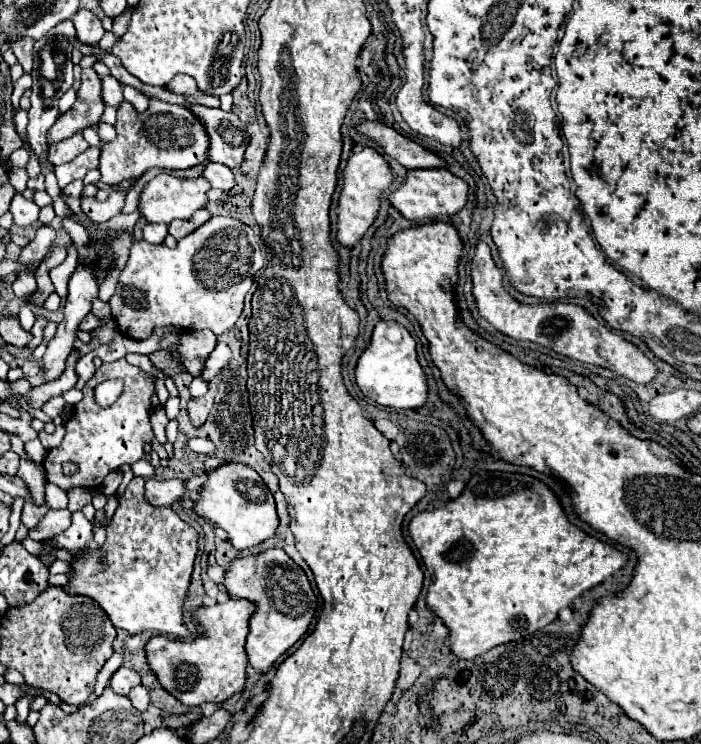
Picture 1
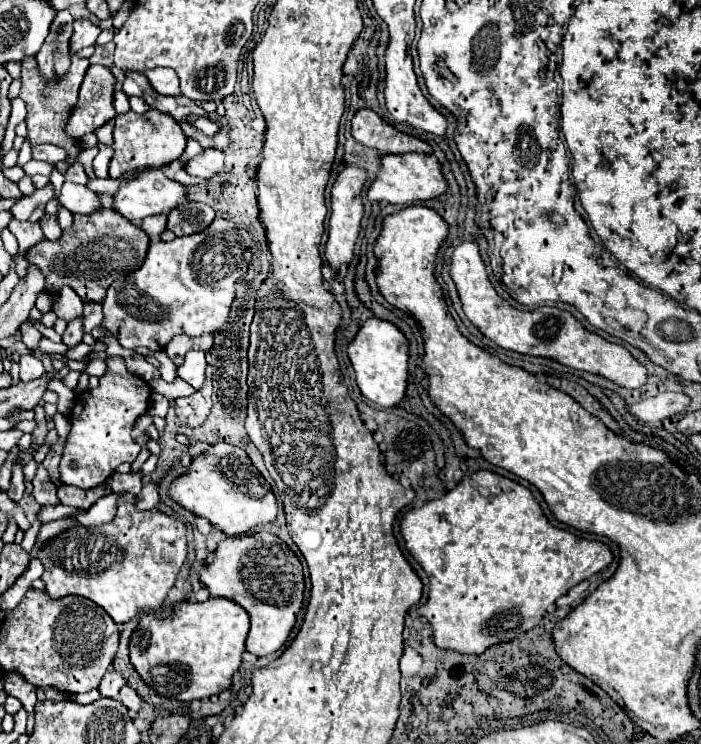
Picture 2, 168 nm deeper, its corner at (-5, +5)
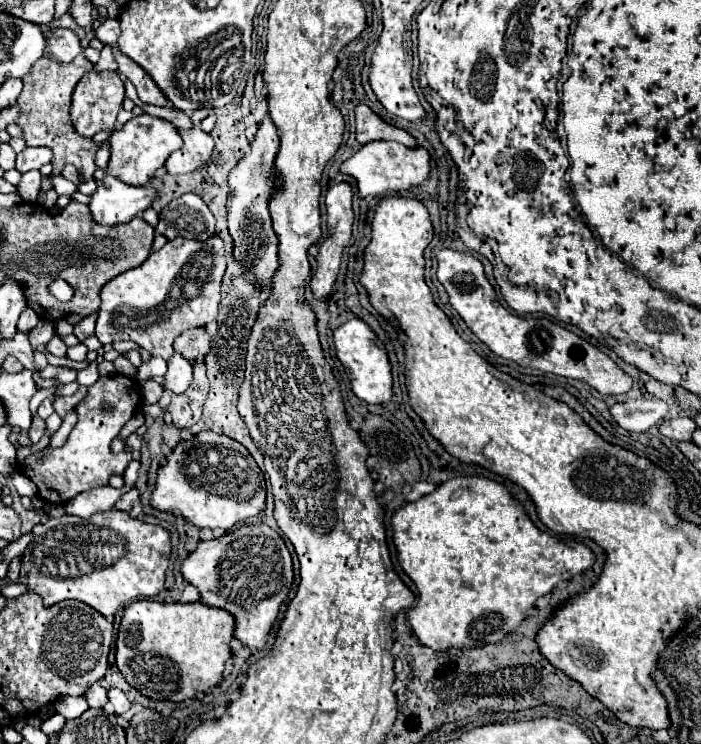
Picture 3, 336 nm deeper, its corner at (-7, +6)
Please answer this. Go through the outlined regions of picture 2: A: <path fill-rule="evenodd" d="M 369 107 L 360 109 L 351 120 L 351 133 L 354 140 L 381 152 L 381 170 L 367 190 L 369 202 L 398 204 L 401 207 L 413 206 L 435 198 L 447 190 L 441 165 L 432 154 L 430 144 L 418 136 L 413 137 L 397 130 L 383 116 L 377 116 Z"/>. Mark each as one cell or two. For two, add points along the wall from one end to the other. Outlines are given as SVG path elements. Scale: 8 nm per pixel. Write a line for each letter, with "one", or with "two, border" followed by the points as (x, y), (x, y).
A: two, border (382, 154), (404, 153), (407, 151), (431, 154)

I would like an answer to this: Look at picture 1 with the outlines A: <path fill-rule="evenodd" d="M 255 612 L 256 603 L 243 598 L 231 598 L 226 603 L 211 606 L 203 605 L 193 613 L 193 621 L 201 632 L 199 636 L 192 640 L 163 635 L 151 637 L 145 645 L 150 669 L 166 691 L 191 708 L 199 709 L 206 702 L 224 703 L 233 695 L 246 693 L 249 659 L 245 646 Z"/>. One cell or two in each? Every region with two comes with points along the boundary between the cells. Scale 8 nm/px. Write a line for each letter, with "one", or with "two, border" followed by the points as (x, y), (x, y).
A: one

